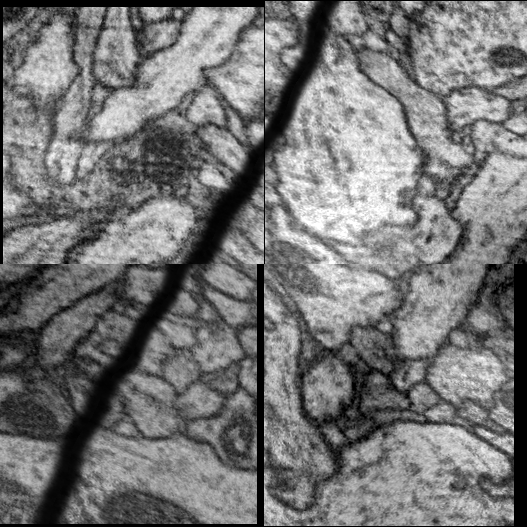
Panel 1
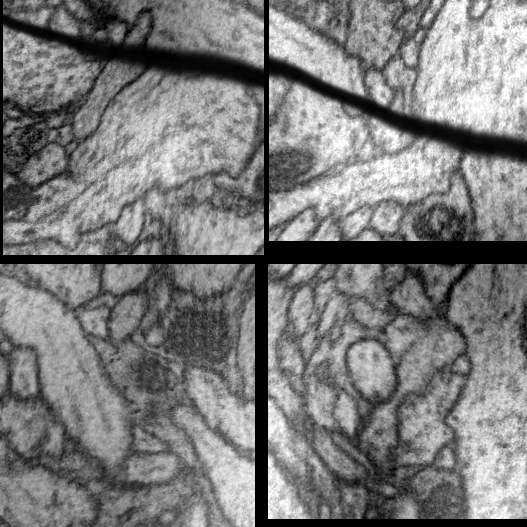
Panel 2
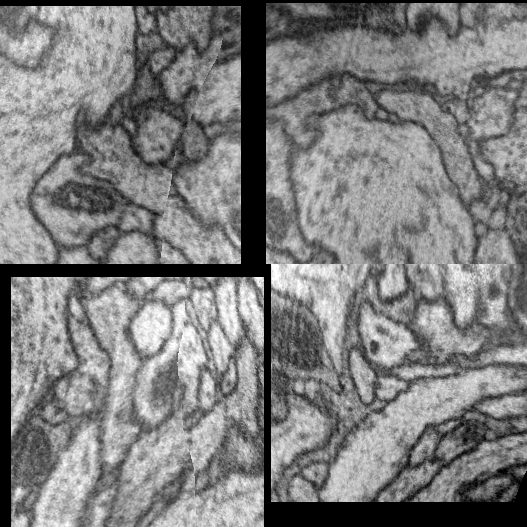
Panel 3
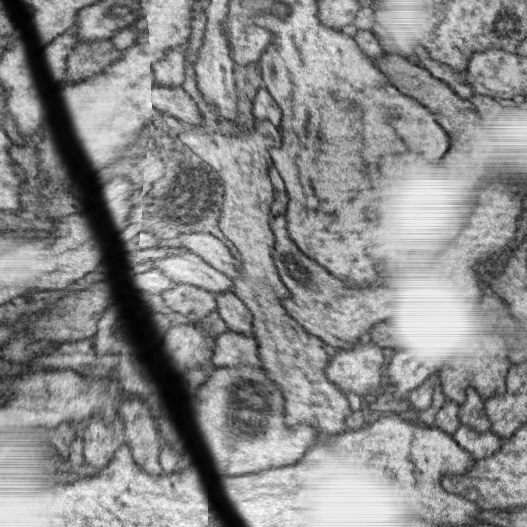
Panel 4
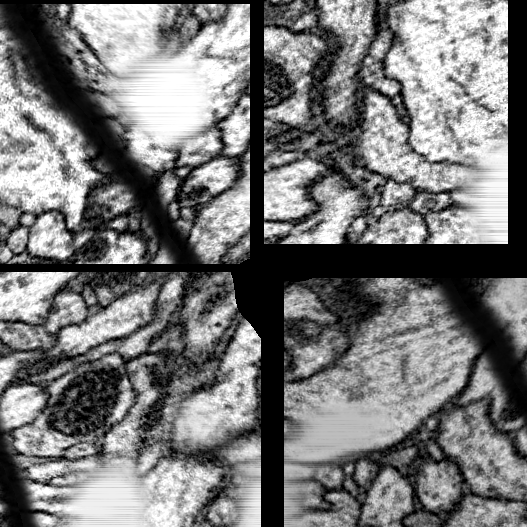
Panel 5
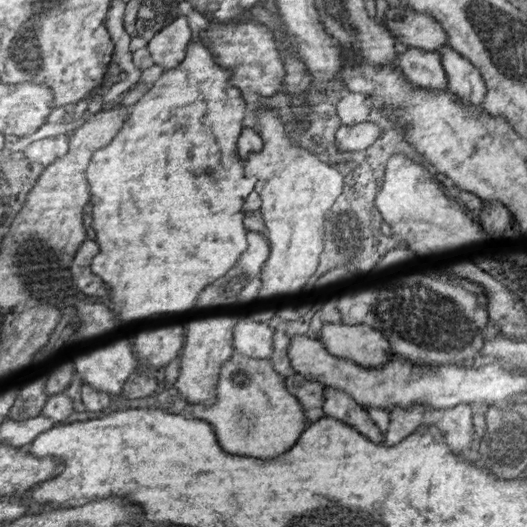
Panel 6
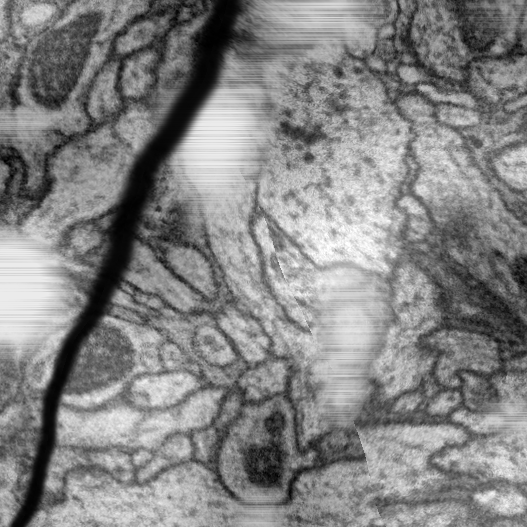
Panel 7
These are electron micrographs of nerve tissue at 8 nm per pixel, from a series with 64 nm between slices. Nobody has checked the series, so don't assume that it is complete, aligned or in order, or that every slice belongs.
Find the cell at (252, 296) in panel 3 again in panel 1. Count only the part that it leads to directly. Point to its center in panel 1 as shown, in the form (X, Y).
(230, 280)

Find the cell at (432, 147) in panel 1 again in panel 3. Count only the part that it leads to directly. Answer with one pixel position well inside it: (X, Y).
(419, 106)

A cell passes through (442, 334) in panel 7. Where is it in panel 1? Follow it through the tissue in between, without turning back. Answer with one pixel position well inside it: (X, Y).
(460, 374)

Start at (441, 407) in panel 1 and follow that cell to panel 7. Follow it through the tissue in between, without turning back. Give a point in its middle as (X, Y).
(445, 403)

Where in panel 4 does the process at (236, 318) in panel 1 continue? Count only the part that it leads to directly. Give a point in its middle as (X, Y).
(187, 267)

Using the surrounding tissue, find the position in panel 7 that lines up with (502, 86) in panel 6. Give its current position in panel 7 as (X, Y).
(69, 99)

